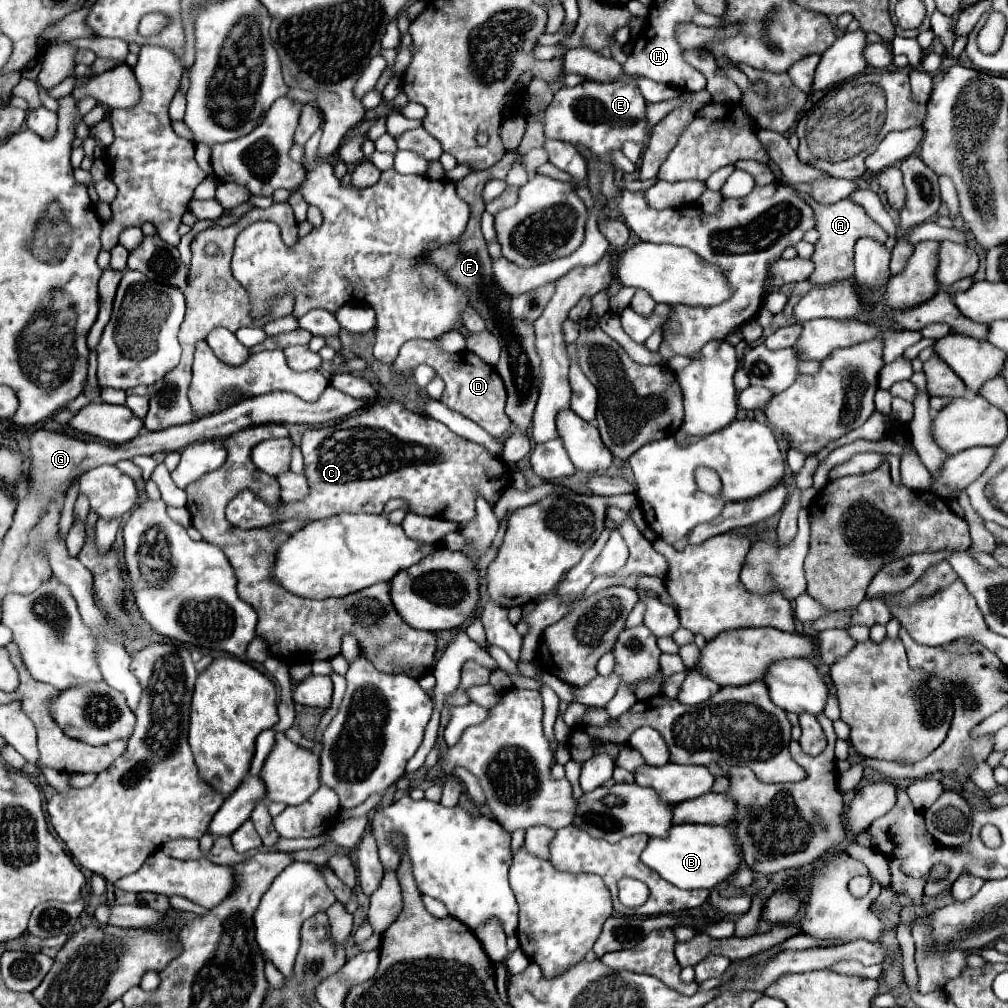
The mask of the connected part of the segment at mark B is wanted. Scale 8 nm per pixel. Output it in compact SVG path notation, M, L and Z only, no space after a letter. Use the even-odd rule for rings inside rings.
M678 824L672 826L668 836L650 838L640 860L658 872L664 880L682 890L714 888L716 884L728 880L738 868L740 854L738 846L726 826L708 826L708 824Z

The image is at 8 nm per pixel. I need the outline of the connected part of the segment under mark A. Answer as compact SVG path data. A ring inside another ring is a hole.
M844 198L836 204L830 204L830 206L822 206L822 204L816 204L816 202L808 202L808 204L814 210L816 230L820 232L820 238L814 244L816 250L812 254L816 270L810 276L810 282L814 282L818 286L850 280L854 276L854 244L856 244L858 238L868 236L868 238L874 238L878 242L888 240L886 230L878 222L874 222L860 204L852 202L850 198Z

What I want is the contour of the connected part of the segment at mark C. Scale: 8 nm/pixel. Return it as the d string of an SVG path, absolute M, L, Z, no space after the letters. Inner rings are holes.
M336 374L330 382L344 394L368 400L368 410L340 424L304 432L304 476L310 486L304 500L268 504L246 488L232 498L226 508L226 518L232 526L252 530L292 518L328 518L338 512L382 514L390 498L408 500L412 512L422 516L464 522L474 516L478 496L494 504L508 488L506 464L492 458L484 446L454 434L448 426L430 416L418 416L406 410L394 400L380 400L370 382L360 374Z

